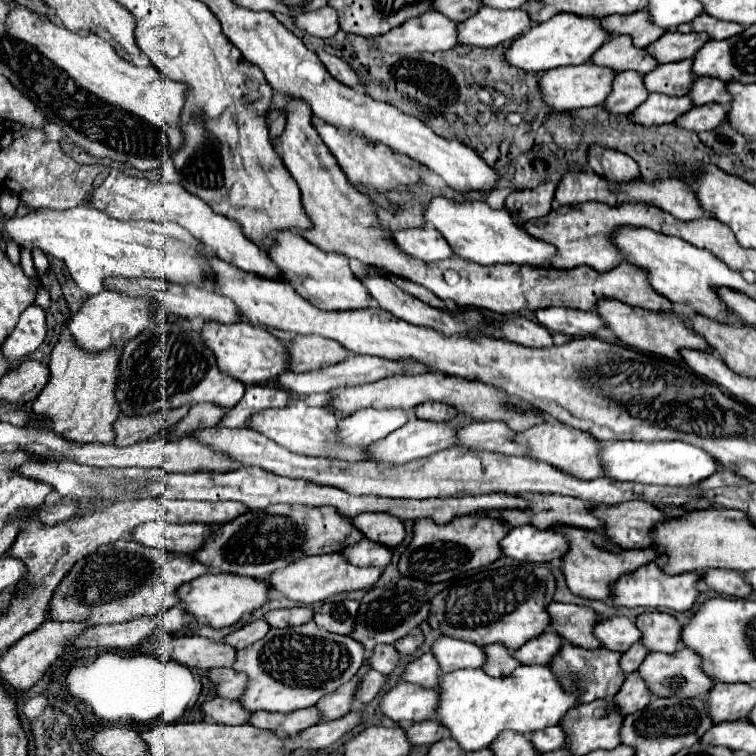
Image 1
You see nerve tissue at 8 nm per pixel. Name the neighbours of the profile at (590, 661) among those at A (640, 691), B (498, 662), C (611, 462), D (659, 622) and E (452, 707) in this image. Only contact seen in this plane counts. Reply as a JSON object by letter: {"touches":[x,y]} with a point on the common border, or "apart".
{"A":{"touches":[621,685]},"B":"apart","C":"apart","D":"apart","E":{"touches":[555,672]}}

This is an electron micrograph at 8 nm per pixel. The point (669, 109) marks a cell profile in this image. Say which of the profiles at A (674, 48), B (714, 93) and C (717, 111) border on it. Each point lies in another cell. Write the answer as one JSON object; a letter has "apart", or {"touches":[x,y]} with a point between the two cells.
{"A":"apart","B":{"touches":[691,99]},"C":{"touches":[684,113]}}

